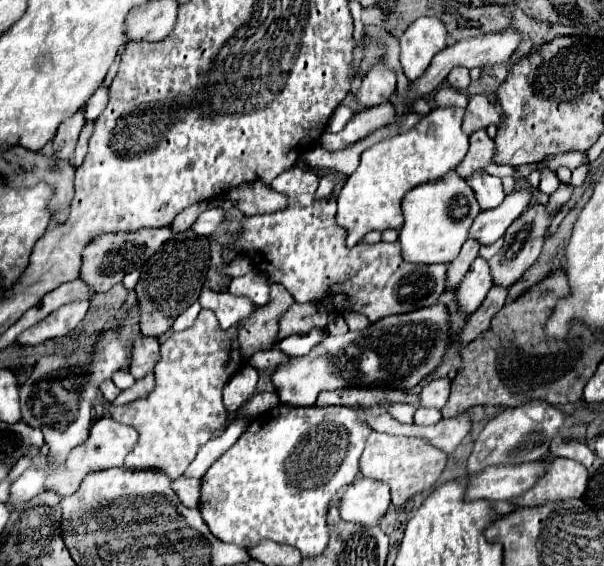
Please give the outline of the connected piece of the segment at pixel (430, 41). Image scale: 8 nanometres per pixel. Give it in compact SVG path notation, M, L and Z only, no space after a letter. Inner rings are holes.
M436 18L414 20L400 38L400 64L408 80L416 80L424 74L430 60L446 48L446 28Z

